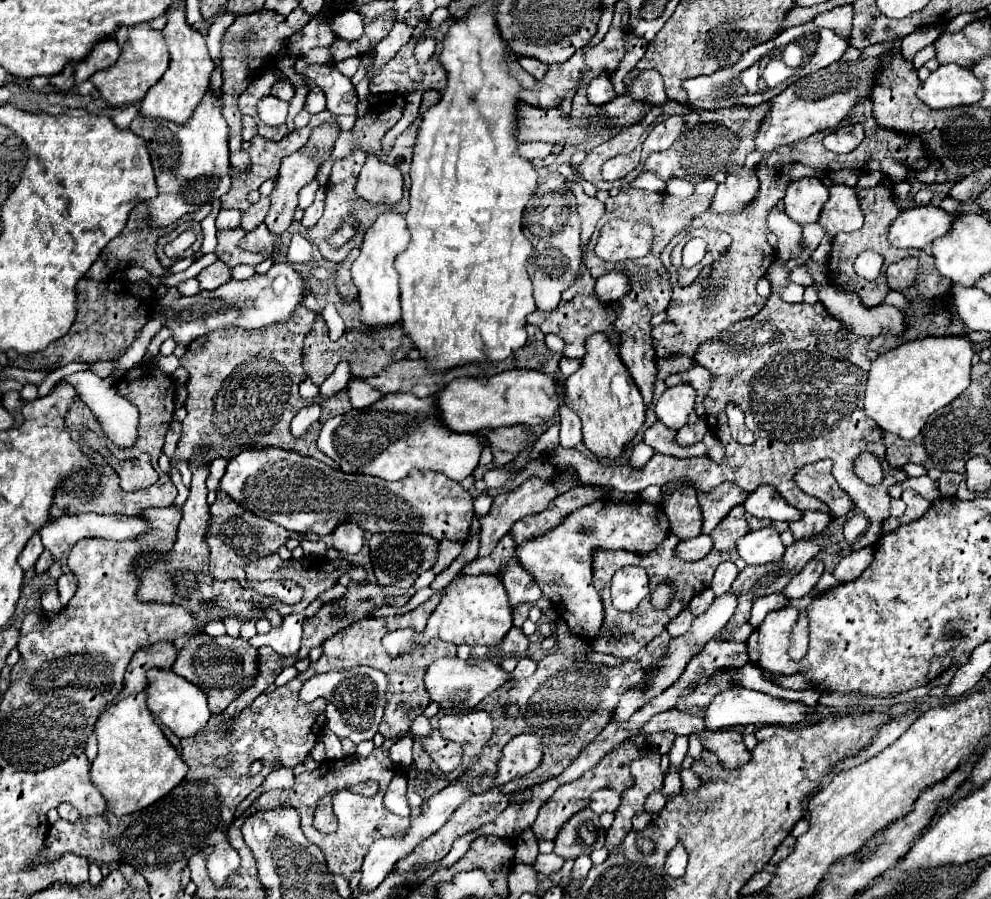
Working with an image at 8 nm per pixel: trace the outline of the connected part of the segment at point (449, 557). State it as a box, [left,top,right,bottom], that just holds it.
[434,540,462,574]

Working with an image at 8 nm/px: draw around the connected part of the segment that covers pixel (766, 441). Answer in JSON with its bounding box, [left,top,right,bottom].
[552,258,964,551]

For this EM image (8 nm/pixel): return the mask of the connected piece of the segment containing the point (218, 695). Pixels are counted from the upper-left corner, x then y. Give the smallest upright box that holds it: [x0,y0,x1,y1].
[172,634,258,714]

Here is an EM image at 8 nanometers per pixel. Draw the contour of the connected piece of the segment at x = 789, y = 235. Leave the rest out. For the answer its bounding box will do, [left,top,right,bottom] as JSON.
[768,210,802,260]

